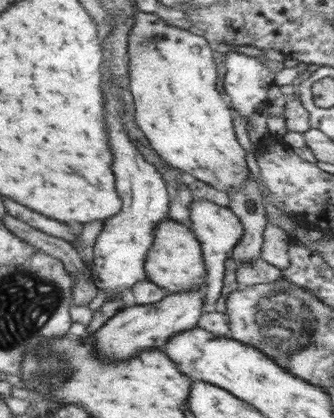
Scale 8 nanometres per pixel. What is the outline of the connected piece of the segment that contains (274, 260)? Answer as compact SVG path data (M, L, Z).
M269 223L263 232L261 257L282 271L290 264L289 249L291 243L293 242L290 241L286 231Z

